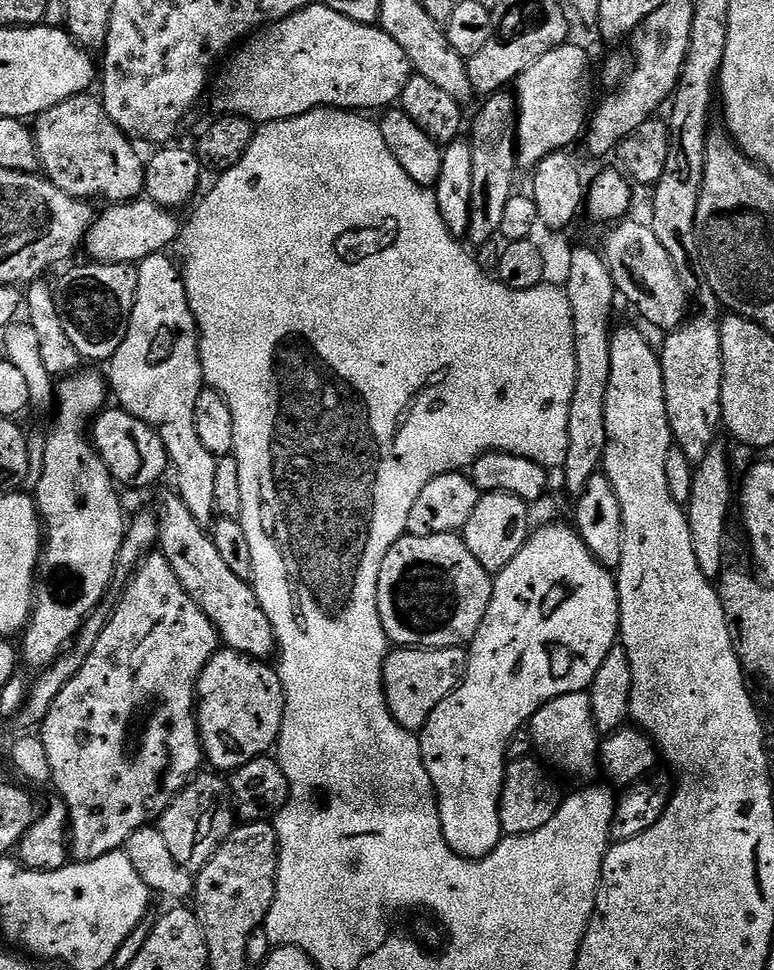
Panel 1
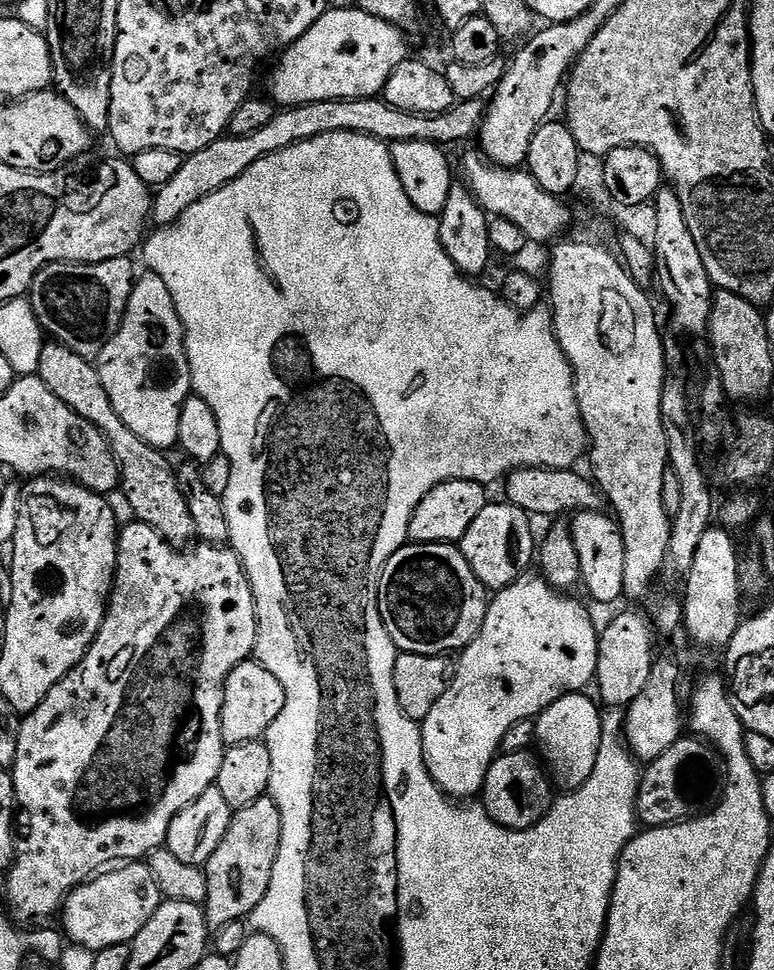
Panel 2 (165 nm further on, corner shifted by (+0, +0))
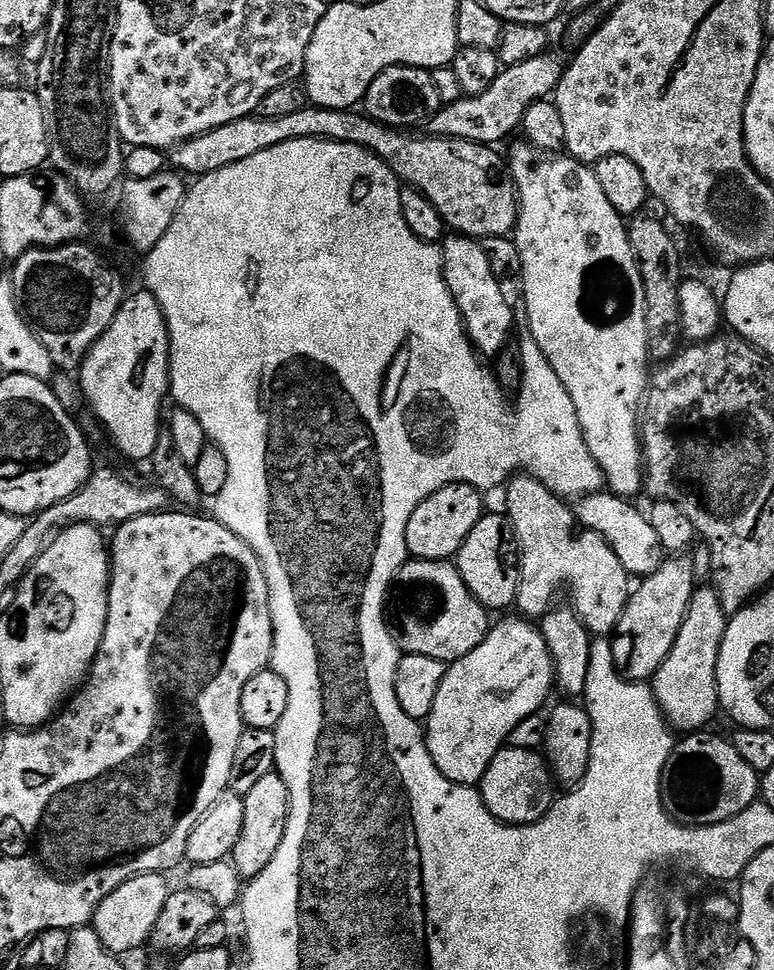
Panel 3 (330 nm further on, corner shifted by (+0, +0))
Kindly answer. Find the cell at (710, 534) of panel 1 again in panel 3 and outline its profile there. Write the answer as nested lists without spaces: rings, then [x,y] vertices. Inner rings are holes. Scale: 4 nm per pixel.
[[[711,586],[697,587],[670,654],[666,654],[666,662],[662,662],[650,681],[658,706],[664,711],[664,719],[677,733],[691,734],[707,729],[716,712],[718,716],[718,654],[722,650],[722,638],[728,629],[729,619],[722,610],[716,589]]]

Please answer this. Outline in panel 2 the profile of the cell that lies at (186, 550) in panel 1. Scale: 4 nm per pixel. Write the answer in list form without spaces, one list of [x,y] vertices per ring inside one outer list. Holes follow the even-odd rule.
[[[55,342],[45,343],[42,358],[38,358],[38,375],[40,381],[70,410],[74,410],[90,426],[94,426],[108,439],[108,446],[116,456],[116,464],[120,468],[119,491],[124,492],[128,504],[139,523],[150,526],[173,546],[188,546],[197,539],[198,533],[194,517],[190,514],[190,506],[186,506],[186,498],[182,498],[182,490],[178,486],[176,468],[167,460],[165,453],[159,448],[150,446],[118,418],[118,410],[110,402],[110,394],[102,387],[99,367],[93,361],[74,354],[66,346]]]

